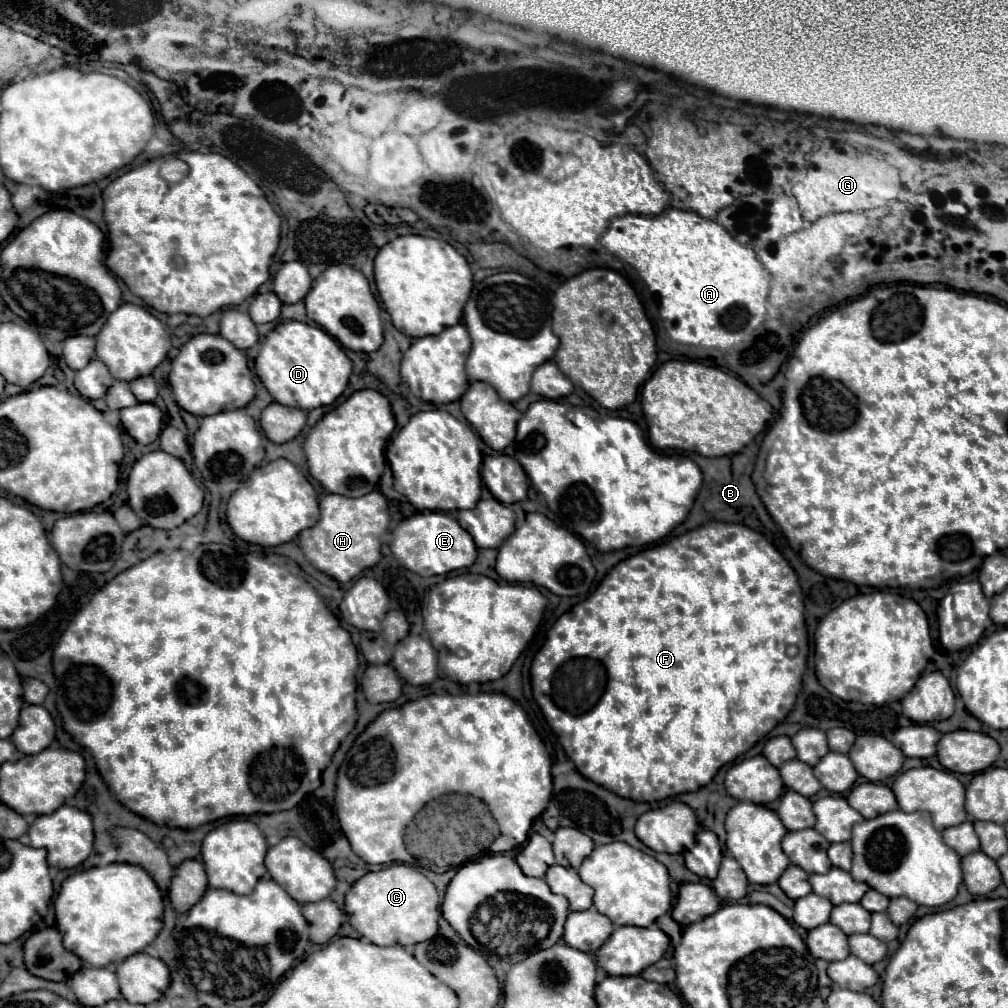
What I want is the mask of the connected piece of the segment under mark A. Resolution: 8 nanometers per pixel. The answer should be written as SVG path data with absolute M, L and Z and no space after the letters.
M667 209L655 217L623 215L613 217L601 243L607 251L637 269L647 287L659 297L659 315L671 339L697 347L729 349L755 331L767 315L771 273L761 265L751 247L733 239L725 227L685 209Z

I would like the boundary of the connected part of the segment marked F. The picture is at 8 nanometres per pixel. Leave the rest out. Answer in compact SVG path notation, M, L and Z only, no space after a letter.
M709 521L699 529L649 547L615 565L599 583L595 593L561 615L549 629L543 649L533 659L531 681L535 701L539 703L549 727L555 731L565 753L583 777L633 801L661 801L687 791L697 791L711 783L723 765L749 751L761 737L765 737L779 721L789 715L802 688L807 651L803 593L797 573L787 563L787 559L761 533L745 525Z

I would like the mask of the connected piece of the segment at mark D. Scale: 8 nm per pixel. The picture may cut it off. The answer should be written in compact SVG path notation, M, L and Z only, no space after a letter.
M287 321L279 323L265 339L265 345L255 359L255 371L277 403L311 411L321 405L331 405L345 391L353 363L339 343L323 329Z

